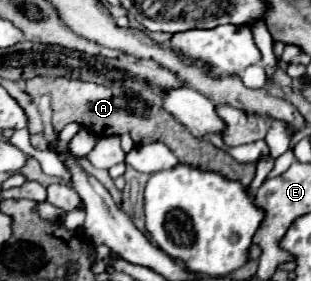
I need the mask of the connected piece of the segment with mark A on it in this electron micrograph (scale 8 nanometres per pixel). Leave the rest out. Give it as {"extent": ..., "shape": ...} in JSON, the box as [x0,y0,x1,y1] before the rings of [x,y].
{"extent":[25,77,255,185],"shape":[[[33,77],[25,81],[25,91],[33,97],[51,95],[55,131],[61,131],[67,123],[79,123],[91,129],[93,133],[97,133],[99,137],[129,133],[135,145],[161,141],[179,157],[181,163],[191,167],[201,167],[203,171],[217,171],[219,175],[225,175],[225,179],[237,179],[239,183],[249,185],[255,177],[255,163],[239,163],[227,151],[215,147],[213,143],[193,137],[189,129],[181,125],[171,113],[167,113],[159,103],[135,97],[133,91],[125,91],[121,87],[97,85],[81,79],[69,79],[69,77]]]}

